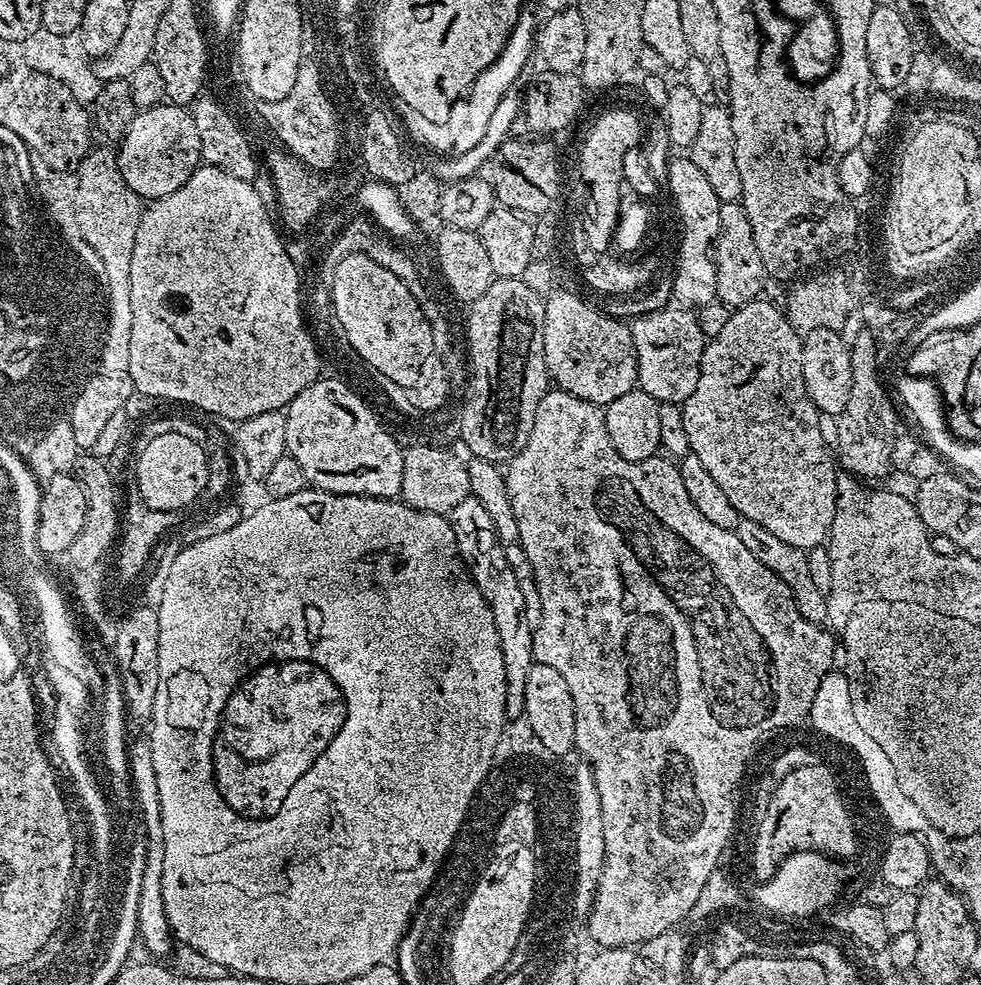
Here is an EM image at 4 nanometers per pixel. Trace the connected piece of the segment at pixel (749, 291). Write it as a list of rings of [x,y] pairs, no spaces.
[[[726,200],[718,210],[718,238],[716,239],[716,299],[721,300],[730,309],[738,309],[743,304],[757,299],[764,288],[766,273],[762,254],[758,254],[758,246],[754,242],[754,230],[750,230],[750,218],[746,218],[746,210],[740,200]]]

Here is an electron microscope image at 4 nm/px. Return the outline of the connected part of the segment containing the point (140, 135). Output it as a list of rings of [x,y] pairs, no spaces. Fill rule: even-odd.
[[[171,102],[160,104],[157,108],[137,111],[134,122],[130,122],[130,130],[126,130],[123,140],[118,144],[118,166],[122,170],[122,178],[126,178],[130,190],[134,190],[134,194],[138,194],[144,202],[161,200],[174,194],[178,186],[182,186],[192,177],[200,163],[198,129],[194,126],[191,111]]]

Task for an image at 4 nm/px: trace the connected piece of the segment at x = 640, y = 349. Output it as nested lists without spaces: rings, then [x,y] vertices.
[[[683,306],[659,308],[645,316],[637,316],[631,321],[632,341],[636,351],[636,375],[638,386],[650,398],[659,404],[674,402],[683,405],[690,394],[694,394],[694,386],[698,386],[698,374],[706,338],[702,334],[702,326],[698,326],[695,311]]]

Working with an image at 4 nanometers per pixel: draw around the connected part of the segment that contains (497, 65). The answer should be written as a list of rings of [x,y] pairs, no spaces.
[[[528,6],[521,7],[516,25],[512,27],[512,32],[508,35],[506,46],[498,54],[498,58],[494,58],[494,62],[490,62],[490,66],[486,66],[486,70],[482,70],[482,74],[478,74],[472,87],[459,101],[456,115],[451,117],[450,130],[455,137],[456,153],[470,150],[481,141],[486,126],[493,117],[494,110],[497,109],[503,96],[514,88],[515,80],[523,74],[524,67],[528,64],[528,55],[530,57],[533,55],[537,27],[538,19],[536,20],[535,14],[528,9]]]

